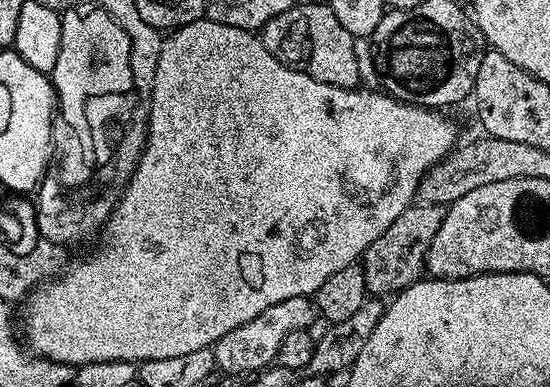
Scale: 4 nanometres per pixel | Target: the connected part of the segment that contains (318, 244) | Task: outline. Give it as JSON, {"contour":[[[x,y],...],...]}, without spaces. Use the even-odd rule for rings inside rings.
{"contour":[[[203,17],[170,33],[174,36],[174,43],[170,43],[166,52],[161,54],[156,75],[157,111],[152,121],[154,143],[150,146],[148,158],[142,159],[139,175],[134,175],[132,179],[134,188],[127,188],[126,204],[115,205],[114,208],[118,210],[116,221],[100,232],[102,244],[87,259],[79,263],[71,262],[61,275],[30,292],[25,300],[26,312],[22,315],[26,322],[25,346],[33,354],[54,363],[68,363],[75,369],[100,361],[141,365],[159,361],[160,358],[196,353],[197,350],[213,348],[224,333],[240,329],[240,325],[252,321],[252,317],[260,317],[264,309],[272,309],[272,305],[280,305],[280,301],[288,301],[288,297],[313,297],[320,285],[332,277],[332,273],[340,273],[340,269],[359,262],[368,245],[372,245],[372,241],[376,241],[376,237],[380,237],[380,233],[384,233],[384,229],[388,229],[388,225],[392,225],[392,221],[396,221],[404,209],[411,207],[424,173],[450,154],[459,142],[458,131],[446,116],[449,114],[412,103],[401,103],[382,89],[355,89],[322,83],[272,57],[255,32],[220,25]]]}

